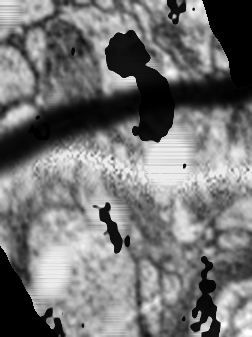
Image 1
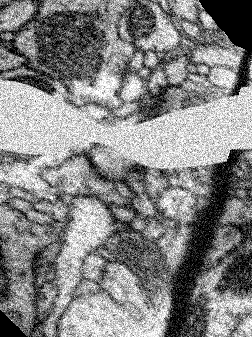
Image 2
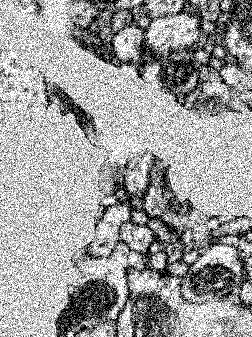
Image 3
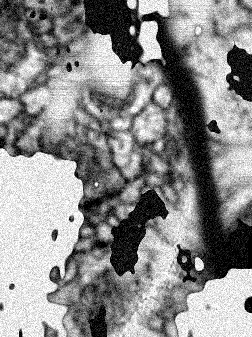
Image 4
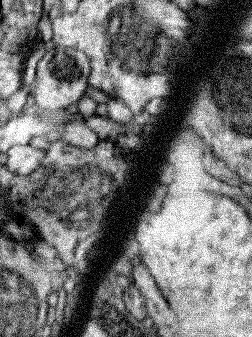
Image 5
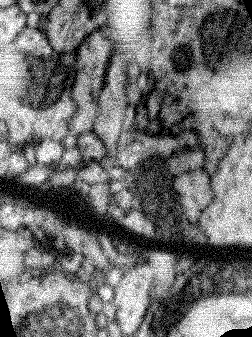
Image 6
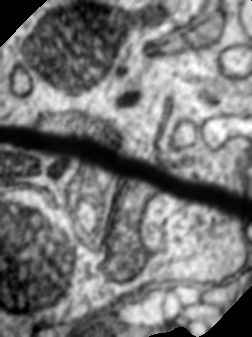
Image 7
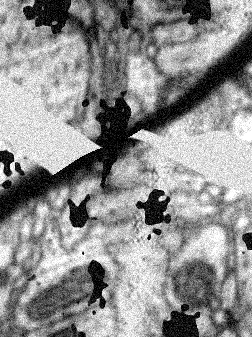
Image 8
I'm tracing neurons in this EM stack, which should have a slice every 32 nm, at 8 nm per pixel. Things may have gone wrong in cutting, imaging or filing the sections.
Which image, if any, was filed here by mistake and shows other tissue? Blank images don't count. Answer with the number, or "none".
7

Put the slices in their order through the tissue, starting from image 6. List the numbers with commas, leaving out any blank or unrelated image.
6, 1, 5, 2, 8, 4, 3

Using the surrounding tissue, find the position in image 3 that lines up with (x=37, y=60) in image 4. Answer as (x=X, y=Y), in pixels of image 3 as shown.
(x=233, y=38)

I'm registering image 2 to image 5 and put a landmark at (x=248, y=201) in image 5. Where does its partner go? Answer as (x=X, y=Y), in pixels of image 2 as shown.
(x=46, y=336)

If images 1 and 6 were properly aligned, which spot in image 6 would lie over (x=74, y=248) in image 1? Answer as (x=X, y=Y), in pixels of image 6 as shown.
(x=241, y=193)

